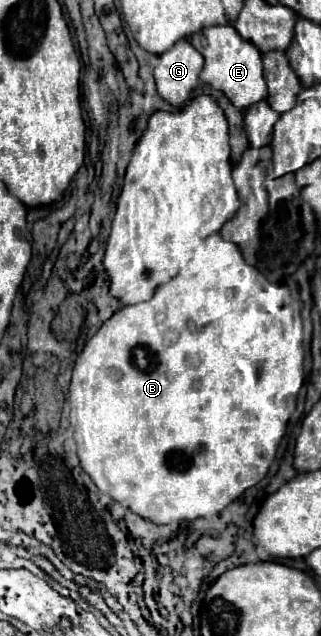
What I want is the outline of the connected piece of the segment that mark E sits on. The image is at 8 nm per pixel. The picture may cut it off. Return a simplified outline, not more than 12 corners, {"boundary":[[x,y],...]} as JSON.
{"boundary":[[232,25],[202,29],[200,79],[246,109],[266,97],[262,55]]}

